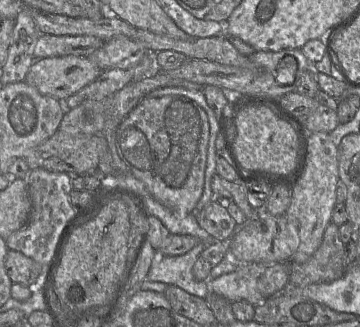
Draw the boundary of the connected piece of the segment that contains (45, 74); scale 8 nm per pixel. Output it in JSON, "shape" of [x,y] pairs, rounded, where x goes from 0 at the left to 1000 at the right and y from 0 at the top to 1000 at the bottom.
{"shape":[[[183,168],[94,183],[69,251],[111,287],[186,303],[267,245],[281,211],[244,174]]]}

